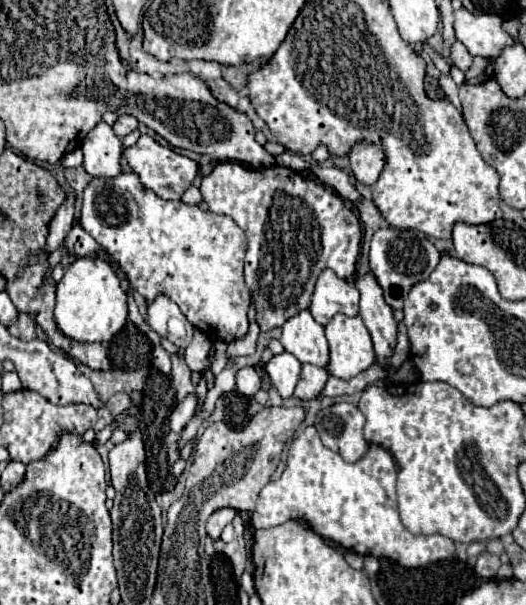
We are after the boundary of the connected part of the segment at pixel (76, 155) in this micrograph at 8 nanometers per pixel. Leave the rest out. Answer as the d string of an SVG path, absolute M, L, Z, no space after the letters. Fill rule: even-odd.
M76 148L76 150L68 152L68 154L60 160L60 164L62 164L64 168L76 168L76 166L80 166L80 164L82 164L82 150Z

